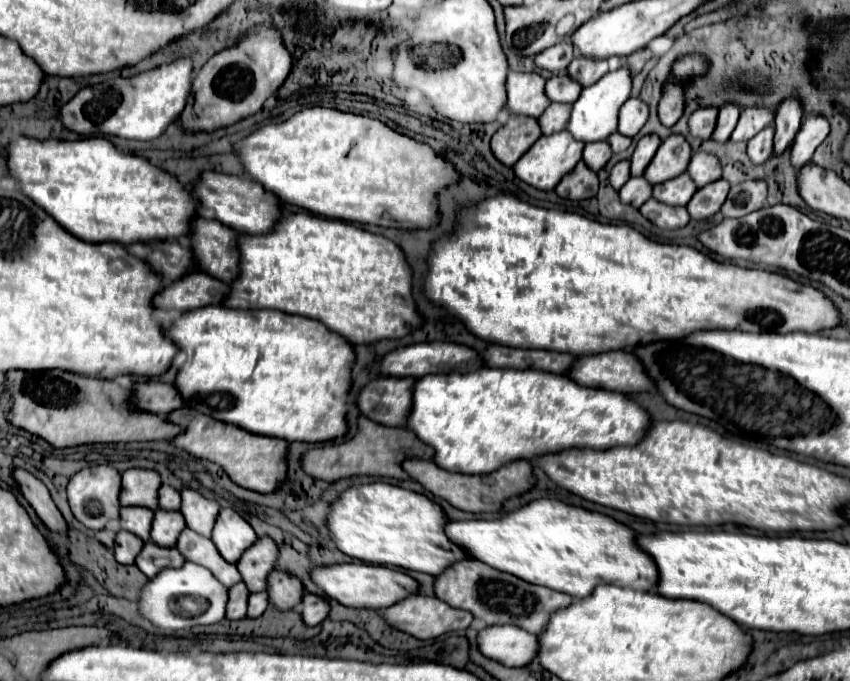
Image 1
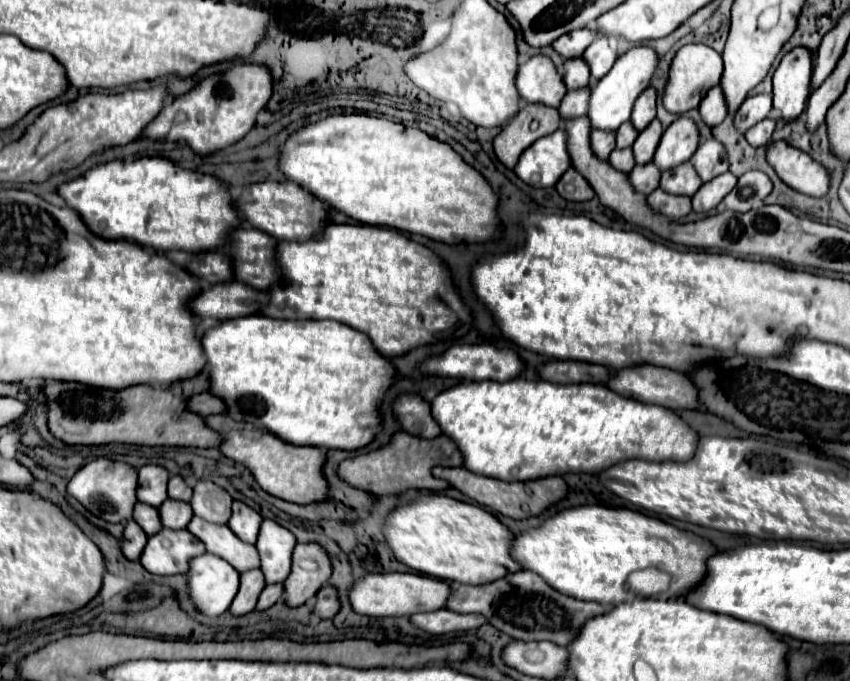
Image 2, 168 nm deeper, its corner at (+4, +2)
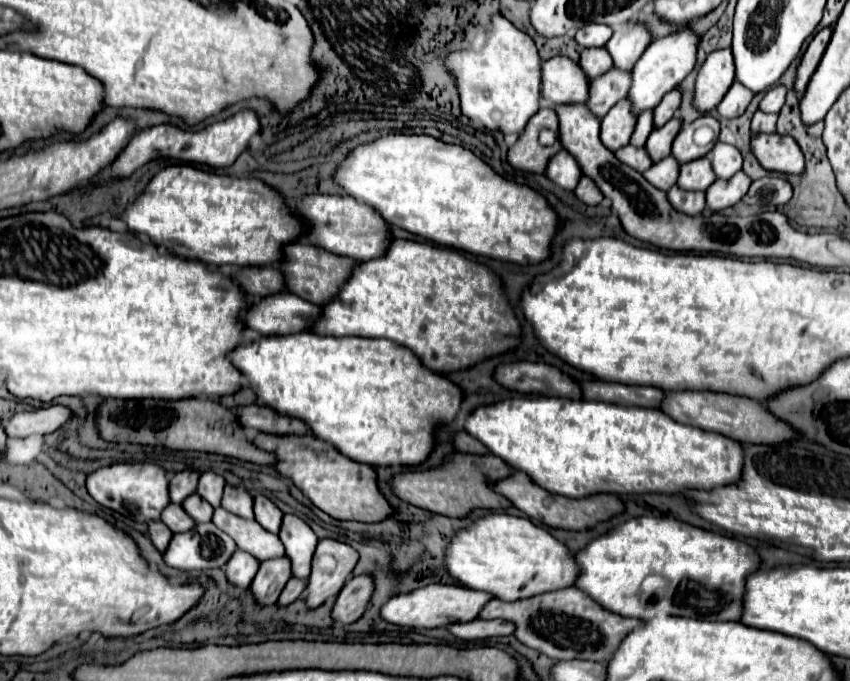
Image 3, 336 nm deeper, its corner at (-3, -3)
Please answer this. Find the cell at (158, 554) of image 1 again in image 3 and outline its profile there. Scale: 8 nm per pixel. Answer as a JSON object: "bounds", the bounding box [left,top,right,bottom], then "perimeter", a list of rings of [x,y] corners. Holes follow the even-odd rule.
{"bounds":[163,524,235,570],"perimeter":[[[197,524],[195,528],[173,534],[163,560],[175,570],[209,570],[221,568],[235,552],[233,540],[215,524]]]}

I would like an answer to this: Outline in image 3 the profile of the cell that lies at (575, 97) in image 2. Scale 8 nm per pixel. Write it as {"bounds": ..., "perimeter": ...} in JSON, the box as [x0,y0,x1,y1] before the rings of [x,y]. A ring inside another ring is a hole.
{"bounds":[585,68,629,120],"perimeter":[[[611,68],[597,80],[591,80],[589,98],[585,106],[601,120],[611,110],[611,106],[615,106],[619,100],[625,98],[627,88],[629,88],[629,72],[617,72],[617,68]]]}

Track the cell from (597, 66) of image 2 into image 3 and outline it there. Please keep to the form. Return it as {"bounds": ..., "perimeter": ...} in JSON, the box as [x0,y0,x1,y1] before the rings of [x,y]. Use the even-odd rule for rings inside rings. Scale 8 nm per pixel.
{"bounds":[605,26,649,70],"perimeter":[[[629,26],[627,32],[615,32],[605,44],[605,50],[611,54],[615,68],[631,70],[649,42],[649,34],[643,26]]]}

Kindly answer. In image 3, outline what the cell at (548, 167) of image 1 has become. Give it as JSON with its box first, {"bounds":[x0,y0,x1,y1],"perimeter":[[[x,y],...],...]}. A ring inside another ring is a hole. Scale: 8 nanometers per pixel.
{"bounds":[545,150,581,190],"perimeter":[[[559,150],[555,156],[549,158],[545,176],[563,190],[573,190],[577,186],[577,180],[581,178],[581,168],[569,152]]]}

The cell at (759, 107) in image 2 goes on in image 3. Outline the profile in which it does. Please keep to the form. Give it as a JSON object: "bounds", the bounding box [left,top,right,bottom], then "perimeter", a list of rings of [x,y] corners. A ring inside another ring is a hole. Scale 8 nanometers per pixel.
{"bounds":[759,86,787,112],"perimeter":[[[775,86],[775,88],[771,88],[767,94],[765,94],[765,98],[761,100],[761,104],[759,104],[759,108],[761,108],[761,112],[779,112],[781,110],[781,106],[783,106],[783,102],[785,102],[785,94],[787,94],[787,88],[785,86]]]}

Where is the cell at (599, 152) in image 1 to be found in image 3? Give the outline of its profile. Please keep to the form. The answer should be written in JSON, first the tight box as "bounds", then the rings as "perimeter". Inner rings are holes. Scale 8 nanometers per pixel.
{"bounds":[601,100,635,152],"perimeter":[[[621,100],[601,120],[601,142],[611,152],[617,152],[619,148],[629,144],[633,126],[635,126],[635,116],[629,116],[629,104]]]}

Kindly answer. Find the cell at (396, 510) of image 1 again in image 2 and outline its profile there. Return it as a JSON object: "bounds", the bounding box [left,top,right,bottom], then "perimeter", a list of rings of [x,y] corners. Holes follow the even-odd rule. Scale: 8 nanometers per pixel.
{"bounds":[384,495,524,583],"perimeter":[[[420,495],[414,503],[398,507],[384,525],[384,537],[388,547],[394,551],[394,555],[408,567],[422,571],[426,575],[444,579],[444,581],[456,581],[456,583],[490,583],[490,579],[500,579],[502,575],[510,575],[514,571],[524,569],[512,555],[510,555],[510,543],[514,543],[514,533],[492,513],[484,511],[478,505],[462,503],[452,497],[444,495]]]}

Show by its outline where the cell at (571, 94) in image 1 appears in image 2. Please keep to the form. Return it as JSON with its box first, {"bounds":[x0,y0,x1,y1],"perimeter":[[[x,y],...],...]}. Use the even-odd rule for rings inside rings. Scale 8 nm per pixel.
{"bounds":[562,57,590,89],"perimeter":[[[582,57],[568,59],[562,65],[562,77],[568,89],[586,87],[590,83],[590,67],[586,67],[586,61]]]}

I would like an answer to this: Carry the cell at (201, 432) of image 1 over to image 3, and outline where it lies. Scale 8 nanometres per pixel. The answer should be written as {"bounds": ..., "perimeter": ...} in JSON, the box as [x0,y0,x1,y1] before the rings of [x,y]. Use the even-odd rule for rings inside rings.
{"bounds":[253,432,391,522],"perimeter":[[[259,432],[253,438],[253,446],[275,454],[277,462],[273,464],[273,468],[281,476],[287,476],[311,500],[313,506],[337,520],[379,522],[391,514],[391,506],[377,490],[373,468],[345,458],[323,440],[317,440],[313,436]]]}

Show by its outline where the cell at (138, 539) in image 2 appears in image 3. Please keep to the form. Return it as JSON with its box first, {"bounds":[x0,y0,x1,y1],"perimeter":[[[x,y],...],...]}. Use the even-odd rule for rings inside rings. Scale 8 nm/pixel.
{"bounds":[149,522,173,552],"perimeter":[[[151,522],[151,524],[149,524],[149,538],[151,538],[153,546],[155,546],[159,552],[165,552],[171,536],[173,536],[173,534],[169,532],[169,528],[167,528],[163,522]]]}

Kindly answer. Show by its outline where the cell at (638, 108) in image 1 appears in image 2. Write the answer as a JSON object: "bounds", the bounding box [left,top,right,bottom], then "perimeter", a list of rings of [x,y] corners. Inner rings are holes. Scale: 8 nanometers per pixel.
{"bounds":[630,87,656,131],"perimeter":[[[648,87],[640,97],[638,101],[634,103],[634,111],[632,111],[632,117],[630,121],[634,123],[636,131],[642,131],[648,127],[648,123],[656,117],[656,89],[654,87]]]}

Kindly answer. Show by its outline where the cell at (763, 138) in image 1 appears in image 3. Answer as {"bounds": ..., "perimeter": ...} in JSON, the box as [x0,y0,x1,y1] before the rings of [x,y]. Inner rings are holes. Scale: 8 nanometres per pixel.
{"bounds":[751,110,777,134],"perimeter":[[[761,110],[755,112],[753,122],[751,122],[751,132],[753,134],[773,134],[775,132],[775,122],[777,122],[777,114],[765,114]]]}

